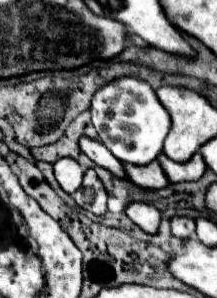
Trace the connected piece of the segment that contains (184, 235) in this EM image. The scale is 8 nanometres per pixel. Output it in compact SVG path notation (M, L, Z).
M175 217L171 219L171 231L177 239L191 239L195 237L195 221L189 217Z

